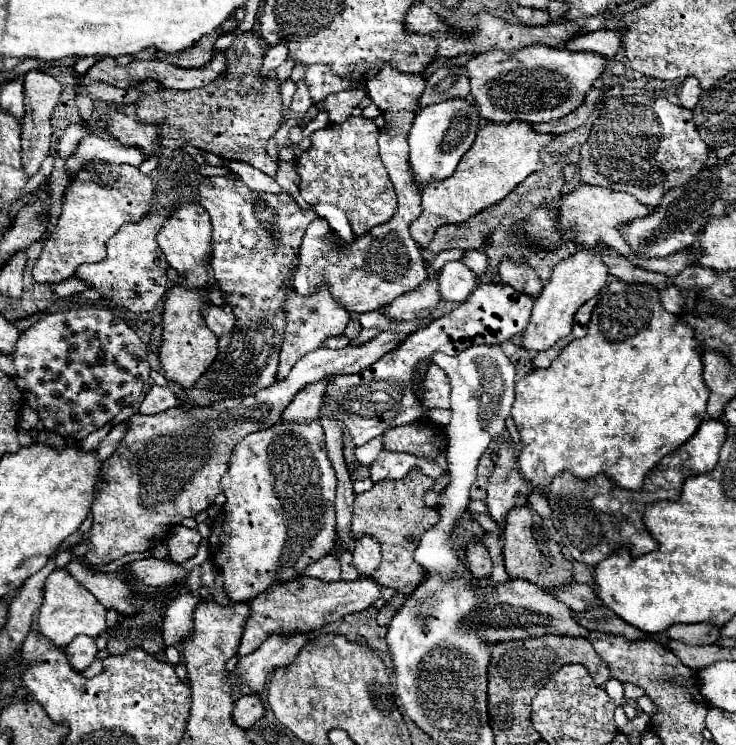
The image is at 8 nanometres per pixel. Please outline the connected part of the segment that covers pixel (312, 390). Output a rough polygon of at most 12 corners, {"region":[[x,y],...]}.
{"region":[[328,380],[302,388],[284,422],[318,420]]}

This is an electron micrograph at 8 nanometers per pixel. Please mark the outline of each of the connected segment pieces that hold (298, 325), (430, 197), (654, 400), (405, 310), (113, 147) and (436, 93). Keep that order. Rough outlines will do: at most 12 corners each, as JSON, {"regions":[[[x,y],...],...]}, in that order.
{"regions":[[[318,286],[286,290],[286,332],[278,380],[322,340],[344,332],[352,314]],[[488,122],[456,172],[426,184],[410,226],[426,248],[542,170],[554,134]],[[612,282],[516,382],[518,472],[644,476],[706,420],[700,344]],[[434,278],[382,308],[390,320],[430,318],[438,306]],[[88,132],[66,158],[70,180],[90,162],[140,166],[138,148]],[[442,66],[426,78],[418,106],[466,98],[462,66]]]}

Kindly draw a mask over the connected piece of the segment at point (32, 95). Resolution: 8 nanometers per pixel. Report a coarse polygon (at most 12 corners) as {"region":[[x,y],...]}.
{"region":[[26,72],[22,164],[30,176],[50,150],[50,116],[62,88]]}

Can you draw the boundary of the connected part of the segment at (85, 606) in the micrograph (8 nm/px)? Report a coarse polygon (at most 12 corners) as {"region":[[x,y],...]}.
{"region":[[58,568],[46,580],[40,634],[62,648],[98,638],[106,608]]}

